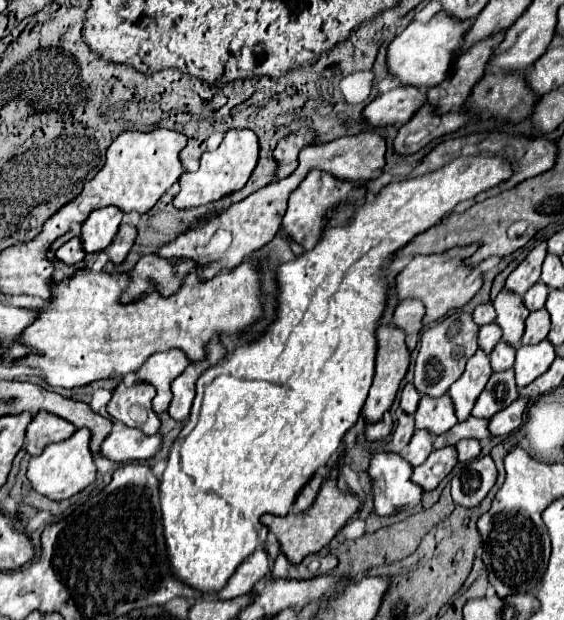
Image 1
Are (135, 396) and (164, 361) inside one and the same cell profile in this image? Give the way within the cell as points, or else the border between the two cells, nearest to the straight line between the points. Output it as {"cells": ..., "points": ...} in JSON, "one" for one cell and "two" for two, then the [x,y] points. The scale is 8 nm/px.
{"cells":"two","points":[[135,382],[142,382],[143,384],[150,384],[151,386],[155,387],[156,394],[152,401],[152,409],[154,409],[155,414],[159,415]]}

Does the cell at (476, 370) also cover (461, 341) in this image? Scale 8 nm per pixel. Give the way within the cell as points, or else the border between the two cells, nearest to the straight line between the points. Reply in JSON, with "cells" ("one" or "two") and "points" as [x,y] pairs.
{"cells":"two","points":[[448,394],[449,388],[463,375],[463,372],[465,372],[467,362],[473,357],[473,354],[475,354],[475,352],[477,352],[478,349]]}

